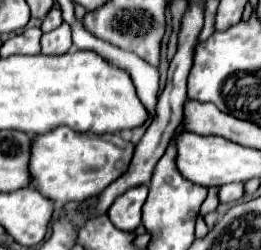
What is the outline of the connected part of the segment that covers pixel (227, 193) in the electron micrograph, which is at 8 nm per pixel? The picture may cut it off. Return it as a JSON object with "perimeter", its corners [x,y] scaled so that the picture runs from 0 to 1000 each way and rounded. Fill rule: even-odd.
{"perimeter":[[[904,728],[904,736],[858,736],[843,752],[843,808],[897,808],[912,792],[927,792],[935,776],[935,728]]]}

